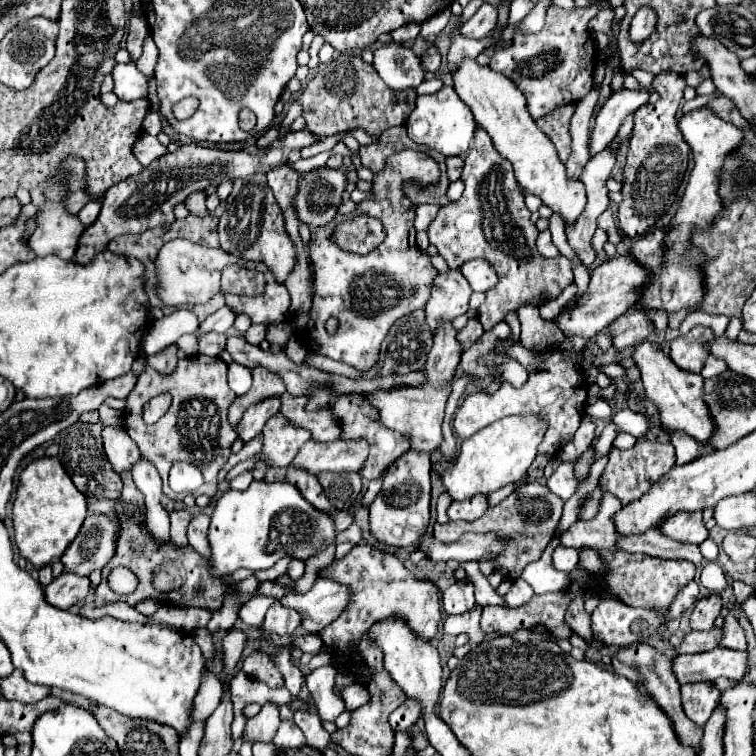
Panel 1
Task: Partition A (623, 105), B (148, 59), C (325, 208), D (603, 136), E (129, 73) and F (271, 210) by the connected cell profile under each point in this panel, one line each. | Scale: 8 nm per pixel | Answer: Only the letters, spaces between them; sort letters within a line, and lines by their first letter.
A D
B
C
E
F

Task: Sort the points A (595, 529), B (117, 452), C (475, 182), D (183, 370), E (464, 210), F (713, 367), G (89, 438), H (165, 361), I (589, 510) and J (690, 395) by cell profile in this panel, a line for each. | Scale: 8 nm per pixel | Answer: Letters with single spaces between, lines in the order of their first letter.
A
B
C E
D
F
G
H
I
J

